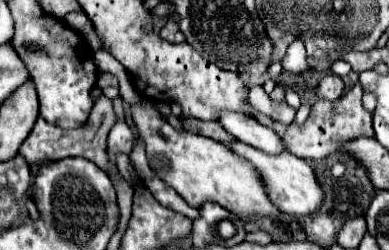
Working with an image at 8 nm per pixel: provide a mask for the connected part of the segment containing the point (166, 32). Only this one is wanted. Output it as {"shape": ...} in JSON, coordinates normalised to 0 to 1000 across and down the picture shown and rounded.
{"shape":[[[429,76],[429,92],[424,92],[419,116],[409,124],[409,140],[414,140],[419,156],[429,156],[429,164],[445,164],[445,172],[476,164],[476,148],[470,148],[470,132],[465,132],[455,84],[445,84],[445,76]]]}

